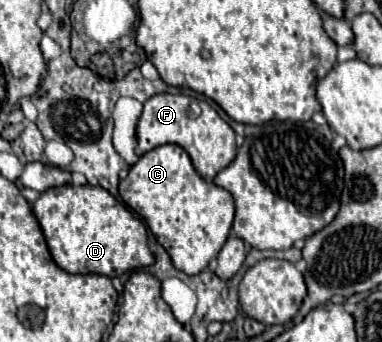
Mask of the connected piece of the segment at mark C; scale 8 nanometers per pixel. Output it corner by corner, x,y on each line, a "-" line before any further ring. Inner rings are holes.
162,144
146,154
142,154
140,160
130,168
128,176
124,180
120,180
118,190
120,190
120,198
126,202
126,206
130,206
138,216
142,216
146,220
150,232
170,254
176,270
182,270
188,276
194,276
208,268
210,260
218,256
218,252
224,246
228,232
232,228
232,220
234,220
232,194
212,182
206,182
194,170
188,152
178,144

